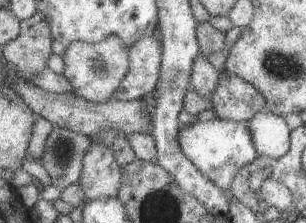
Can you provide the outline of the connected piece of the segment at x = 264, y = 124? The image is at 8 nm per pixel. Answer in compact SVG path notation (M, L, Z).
M257 112L239 124L245 125L249 130L253 148L259 156L278 159L289 150L290 130L281 116L269 112Z

